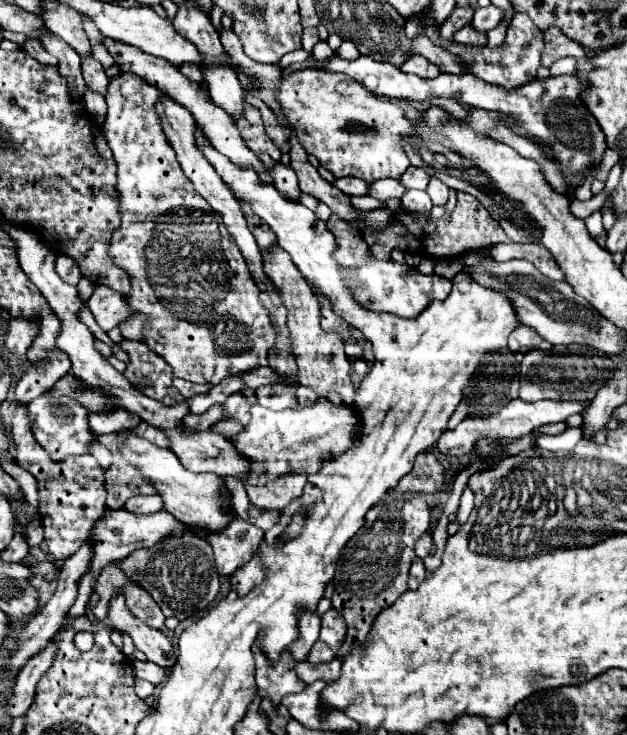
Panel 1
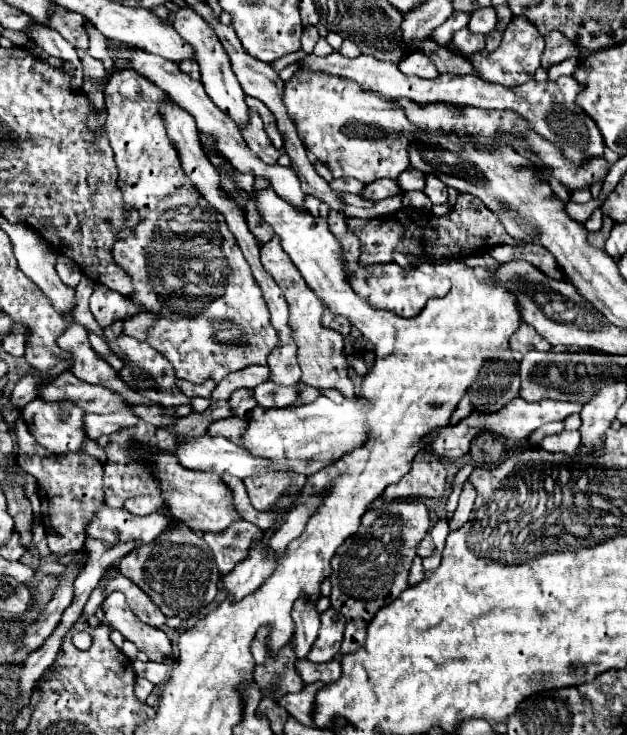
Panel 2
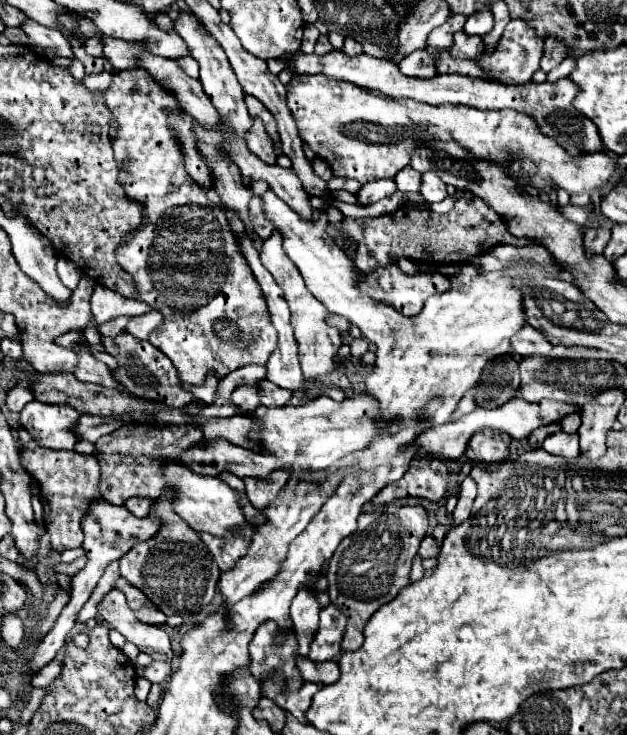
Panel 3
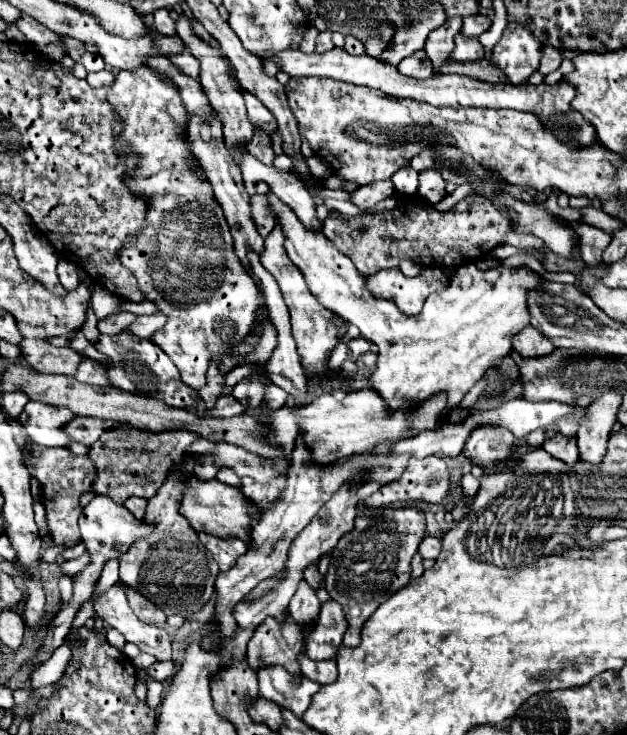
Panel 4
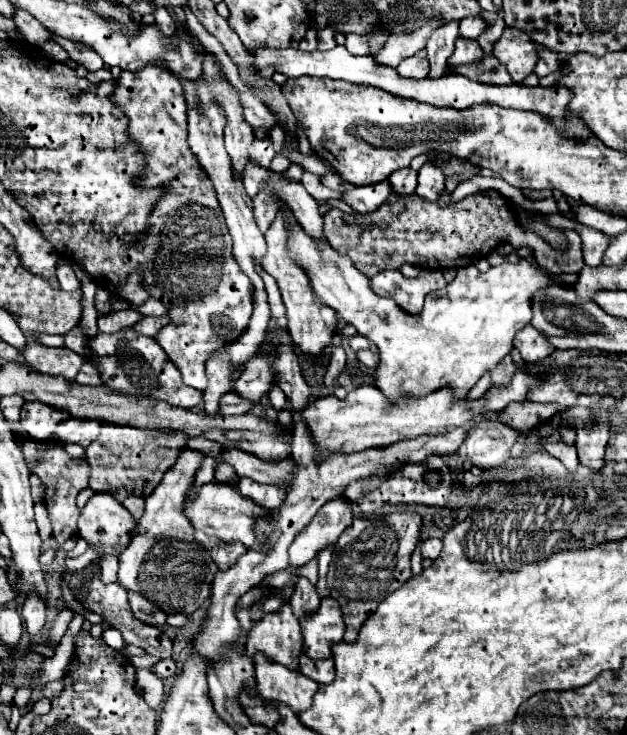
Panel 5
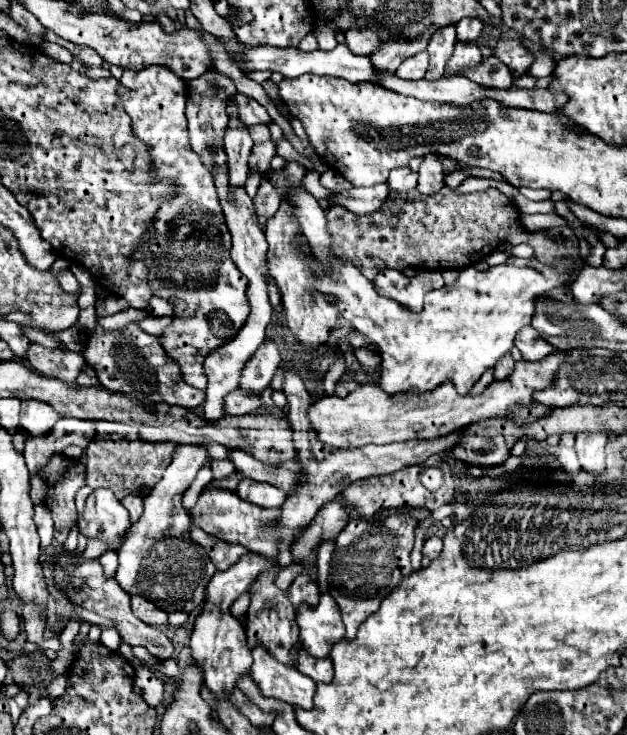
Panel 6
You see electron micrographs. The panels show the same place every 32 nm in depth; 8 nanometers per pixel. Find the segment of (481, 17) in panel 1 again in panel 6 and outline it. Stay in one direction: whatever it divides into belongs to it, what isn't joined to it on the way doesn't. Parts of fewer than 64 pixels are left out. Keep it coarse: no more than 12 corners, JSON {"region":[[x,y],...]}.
{"region":[[478,18],[456,24],[456,40],[474,42],[482,32]]}

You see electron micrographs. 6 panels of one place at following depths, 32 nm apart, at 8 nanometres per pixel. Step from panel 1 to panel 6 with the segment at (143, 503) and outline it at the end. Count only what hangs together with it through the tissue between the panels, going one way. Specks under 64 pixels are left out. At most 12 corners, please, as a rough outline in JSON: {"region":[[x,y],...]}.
{"region":[[126,496],[122,504],[130,512],[130,522],[142,514],[142,498]]}

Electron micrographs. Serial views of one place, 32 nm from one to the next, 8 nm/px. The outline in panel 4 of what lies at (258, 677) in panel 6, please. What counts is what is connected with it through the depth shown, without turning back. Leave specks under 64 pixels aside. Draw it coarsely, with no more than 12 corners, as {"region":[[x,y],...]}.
{"region":[[280,666],[260,668],[260,696],[308,710],[320,684]]}

